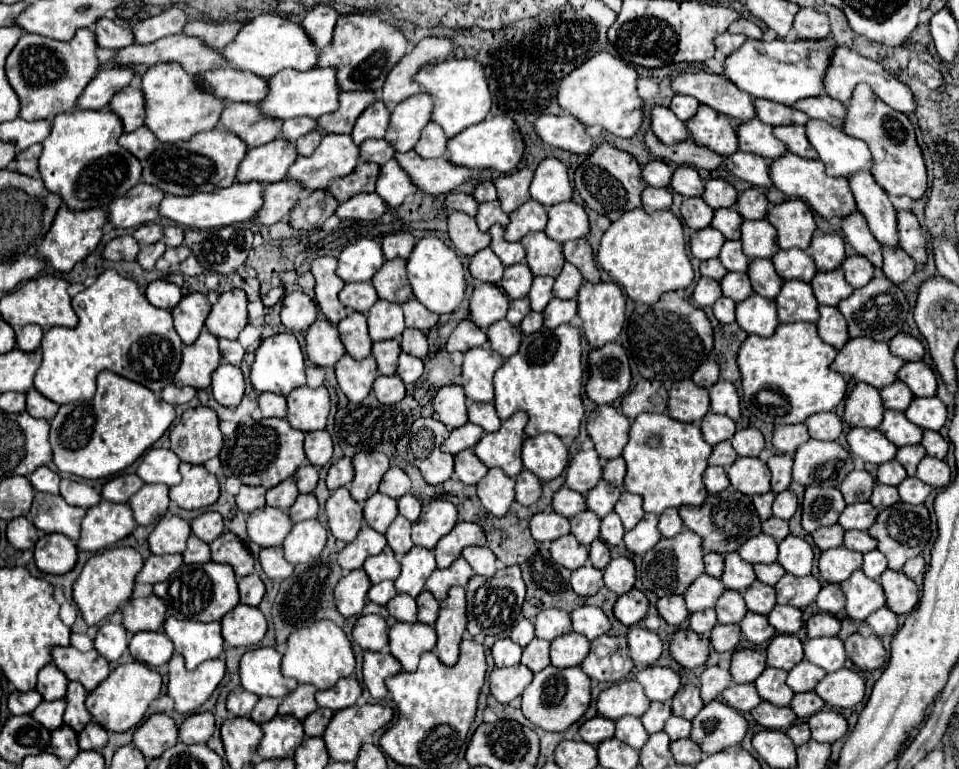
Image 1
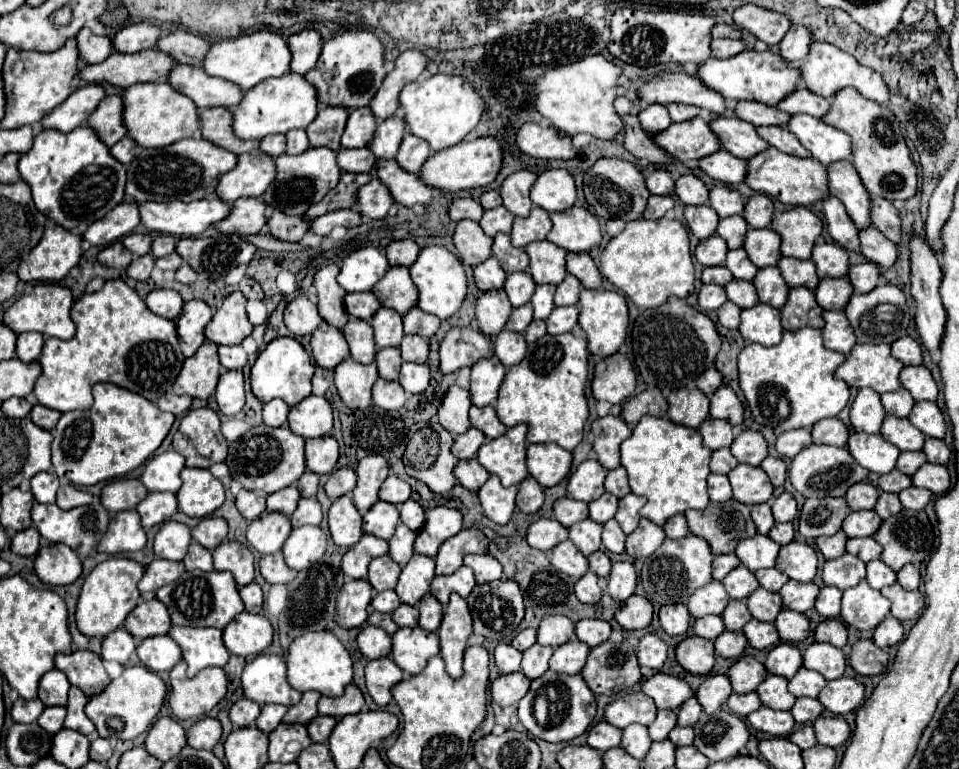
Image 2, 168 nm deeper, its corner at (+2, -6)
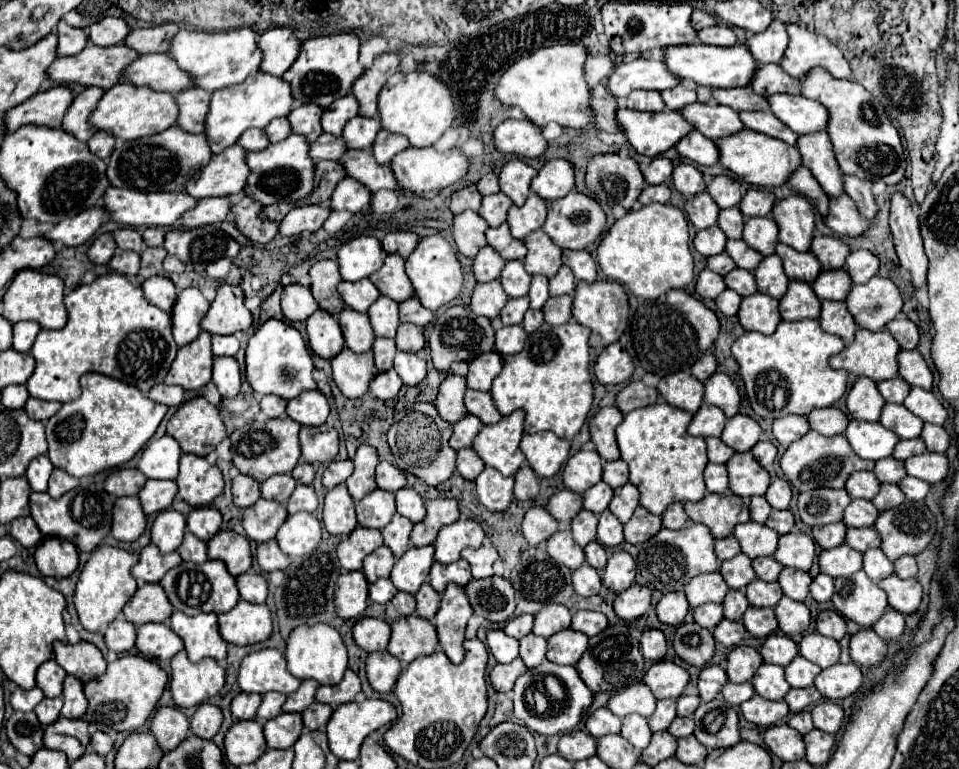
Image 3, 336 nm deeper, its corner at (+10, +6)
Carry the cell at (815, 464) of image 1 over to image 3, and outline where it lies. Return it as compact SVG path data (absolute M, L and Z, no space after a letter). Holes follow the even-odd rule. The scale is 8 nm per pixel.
M809 430L803 438L799 438L797 442L793 442L783 458L781 458L781 470L785 474L785 478L799 490L799 492L807 492L807 490L815 490L815 488L843 488L847 478L857 472L857 470L873 470L875 462L873 460L863 460L859 458L845 436L821 436L815 430Z

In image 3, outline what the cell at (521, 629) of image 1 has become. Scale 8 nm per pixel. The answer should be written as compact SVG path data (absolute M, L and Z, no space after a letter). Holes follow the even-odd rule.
M523 614L523 616L517 616L517 618L509 620L509 622L505 624L503 632L505 632L507 636L513 636L513 638L521 640L525 634L531 632L531 628L533 628L533 616Z

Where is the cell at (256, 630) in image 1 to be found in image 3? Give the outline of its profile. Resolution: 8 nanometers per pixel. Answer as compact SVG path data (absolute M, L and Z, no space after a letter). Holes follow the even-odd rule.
M239 600L233 610L219 614L219 632L229 644L235 646L265 642L271 636L271 630L273 618L267 604Z

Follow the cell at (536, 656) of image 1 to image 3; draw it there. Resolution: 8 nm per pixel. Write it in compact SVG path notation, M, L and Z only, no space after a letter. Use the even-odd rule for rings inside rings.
M527 634L519 640L519 644L521 644L519 656L521 656L521 660L525 662L527 668L535 668L545 660L545 650L547 650L545 638L535 636L535 634Z

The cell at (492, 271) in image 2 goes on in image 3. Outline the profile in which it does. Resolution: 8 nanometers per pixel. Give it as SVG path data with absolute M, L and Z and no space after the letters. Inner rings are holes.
M485 246L475 258L473 258L473 272L477 282L491 282L497 280L501 270L505 266L505 260L491 248Z

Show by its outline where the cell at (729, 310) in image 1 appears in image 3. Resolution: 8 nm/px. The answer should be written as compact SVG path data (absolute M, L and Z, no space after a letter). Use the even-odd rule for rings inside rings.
M725 290L723 294L719 294L719 298L715 302L725 316L735 316L739 310L739 304L741 304L741 296L733 290Z

